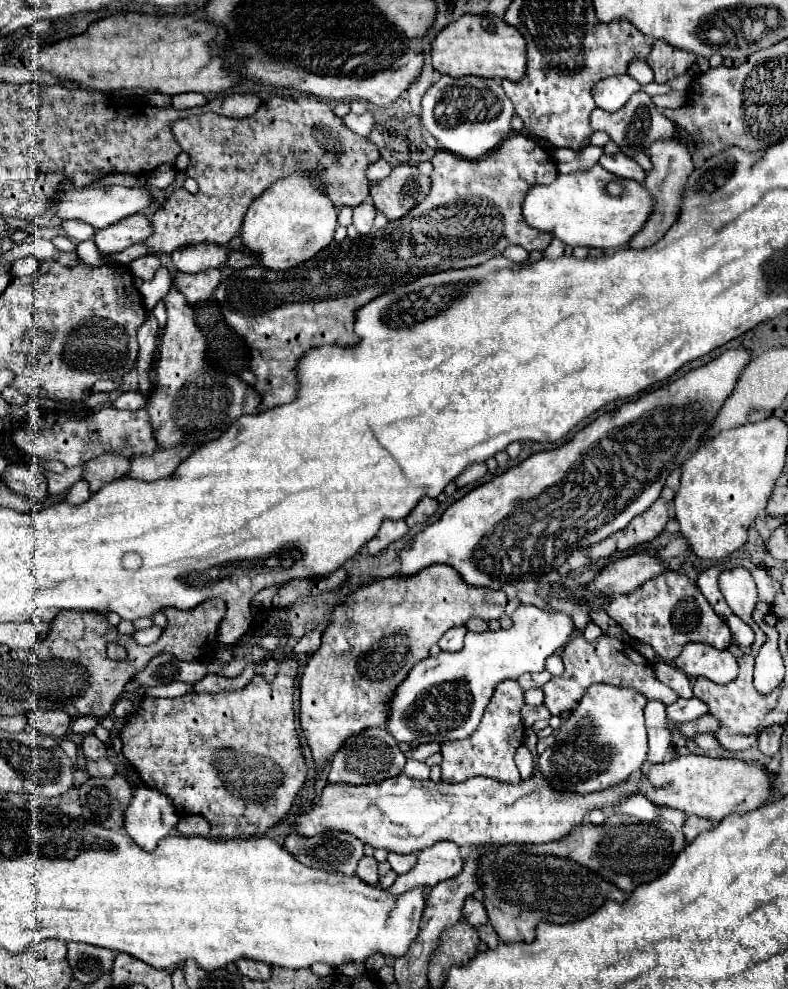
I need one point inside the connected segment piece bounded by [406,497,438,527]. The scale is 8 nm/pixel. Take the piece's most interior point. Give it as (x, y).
(426, 506)

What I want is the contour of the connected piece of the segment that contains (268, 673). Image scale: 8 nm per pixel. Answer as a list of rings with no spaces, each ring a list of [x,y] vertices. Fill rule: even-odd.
[[[268,659],[264,665],[258,665],[254,671],[256,671],[256,675],[262,675],[264,679],[268,679],[268,681],[272,681],[274,677],[276,677],[276,661],[274,659]]]

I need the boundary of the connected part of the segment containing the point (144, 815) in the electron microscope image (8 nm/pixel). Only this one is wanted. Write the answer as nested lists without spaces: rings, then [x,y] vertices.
[[[138,787],[130,805],[124,809],[124,829],[134,843],[146,851],[154,851],[158,841],[174,831],[178,813],[170,799],[150,787]]]

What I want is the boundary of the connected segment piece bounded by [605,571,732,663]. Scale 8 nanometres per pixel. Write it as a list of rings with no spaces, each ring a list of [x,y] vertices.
[[[664,571],[636,591],[612,597],[605,611],[630,637],[652,645],[656,655],[666,663],[672,663],[690,641],[708,643],[716,649],[726,649],[732,641],[728,625],[714,613],[714,609],[710,609],[710,603],[702,597],[696,583],[676,571]]]

